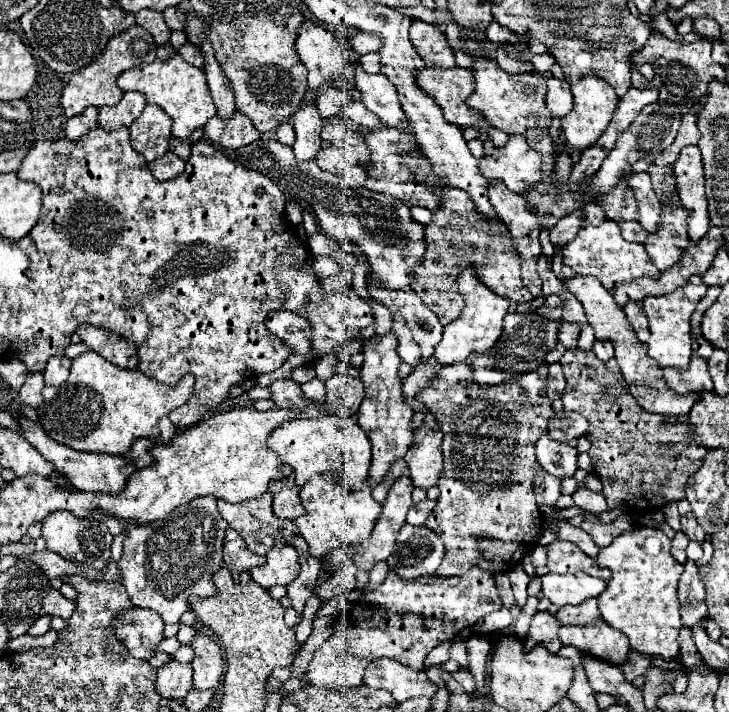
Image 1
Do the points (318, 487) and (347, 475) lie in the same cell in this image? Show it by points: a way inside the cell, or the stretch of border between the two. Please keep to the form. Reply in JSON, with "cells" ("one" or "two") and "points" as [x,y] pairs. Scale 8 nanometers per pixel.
{"cells":"two","points":[[301,488],[307,485],[308,481],[311,481],[315,474],[333,474],[337,482],[345,488],[358,490],[362,488],[362,485],[370,487]]}

